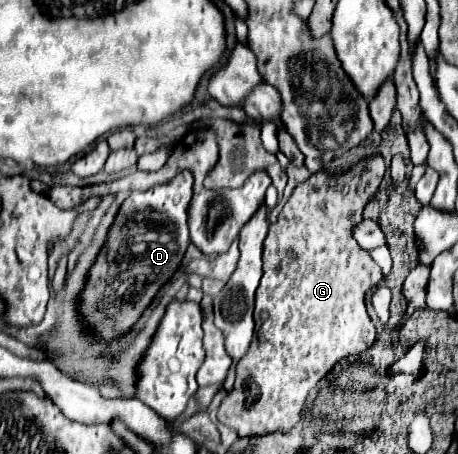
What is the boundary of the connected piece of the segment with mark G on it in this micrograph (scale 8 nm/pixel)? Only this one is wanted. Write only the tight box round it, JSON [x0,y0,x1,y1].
[218,156,384,436]

